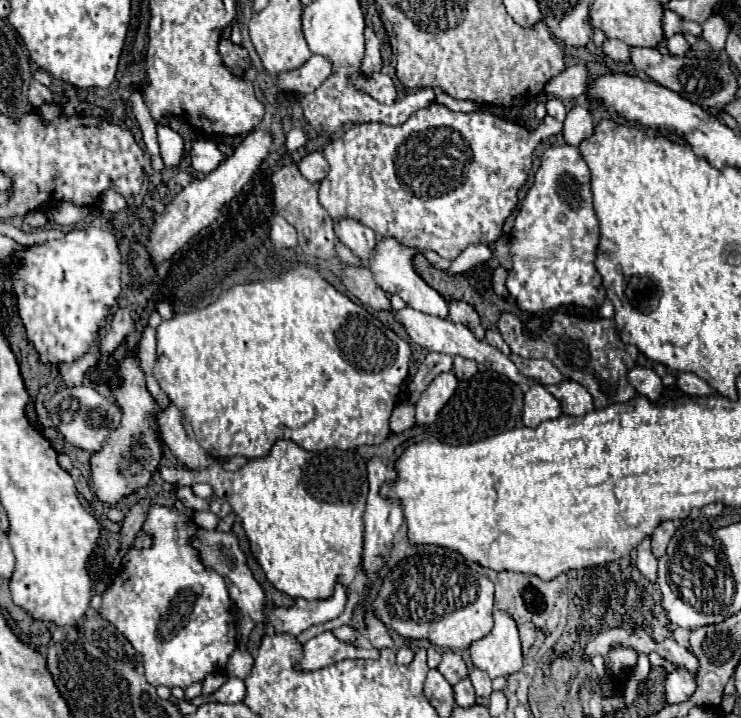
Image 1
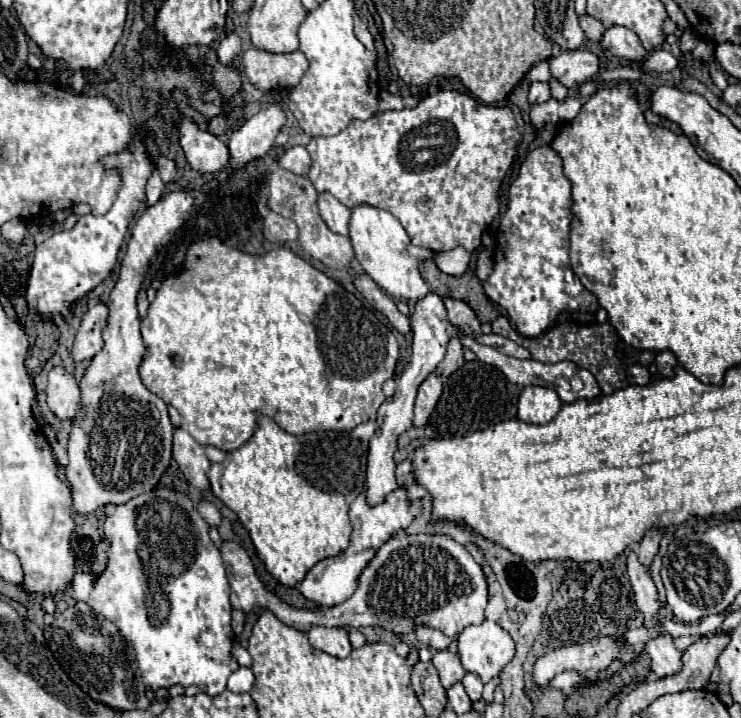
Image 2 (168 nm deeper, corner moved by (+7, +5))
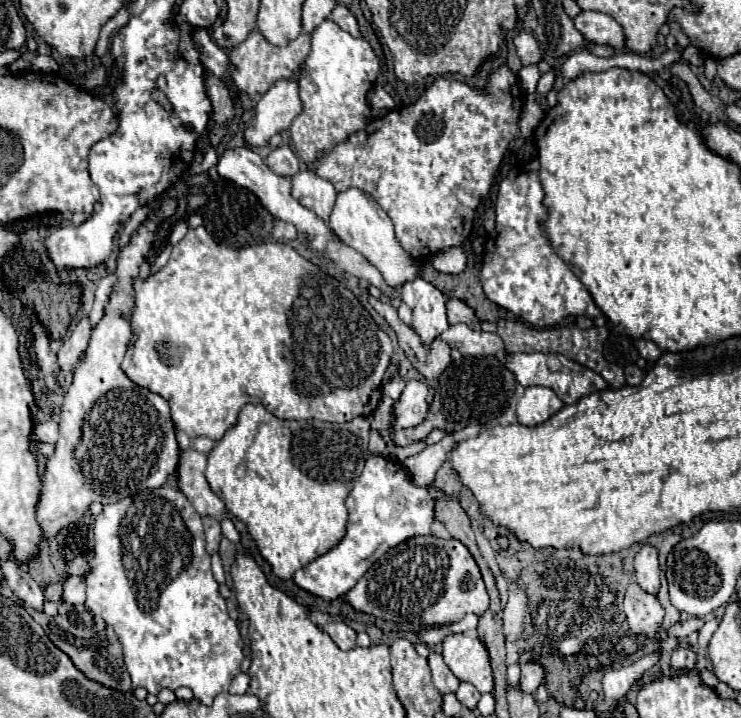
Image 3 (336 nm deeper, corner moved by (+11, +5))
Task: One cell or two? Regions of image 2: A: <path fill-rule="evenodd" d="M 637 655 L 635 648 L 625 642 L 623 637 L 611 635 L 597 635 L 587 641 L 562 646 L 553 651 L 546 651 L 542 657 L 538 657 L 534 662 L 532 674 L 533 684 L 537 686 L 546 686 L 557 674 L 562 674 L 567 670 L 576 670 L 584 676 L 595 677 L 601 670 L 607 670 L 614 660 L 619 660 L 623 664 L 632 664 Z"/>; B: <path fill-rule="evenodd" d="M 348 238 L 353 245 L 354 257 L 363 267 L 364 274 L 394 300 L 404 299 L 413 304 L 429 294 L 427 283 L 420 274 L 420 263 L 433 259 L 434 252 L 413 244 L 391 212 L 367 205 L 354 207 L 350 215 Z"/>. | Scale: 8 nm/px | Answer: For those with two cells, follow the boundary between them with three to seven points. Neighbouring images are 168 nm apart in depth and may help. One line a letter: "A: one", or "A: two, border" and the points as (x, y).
A: one
B: one

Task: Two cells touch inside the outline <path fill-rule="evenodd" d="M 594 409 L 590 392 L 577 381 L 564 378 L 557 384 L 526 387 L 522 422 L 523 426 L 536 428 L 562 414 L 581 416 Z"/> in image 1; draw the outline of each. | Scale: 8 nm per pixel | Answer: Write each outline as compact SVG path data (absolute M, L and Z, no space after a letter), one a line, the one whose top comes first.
M564 378L560 383L545 385L545 389L558 399L564 415L581 416L595 409L590 392L575 380Z
M543 384L526 387L524 395L523 426L536 428L540 423L562 415L560 402Z

